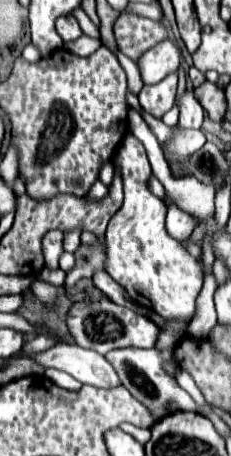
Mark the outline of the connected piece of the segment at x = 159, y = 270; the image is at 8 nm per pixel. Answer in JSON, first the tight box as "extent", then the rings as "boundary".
{"extent":[106,134,202,322],"boundary":[[[128,134],[118,146],[112,162],[122,174],[124,204],[112,216],[106,230],[106,270],[136,304],[148,306],[150,302],[150,308],[162,318],[190,322],[194,316],[194,302],[202,288],[202,272],[196,258],[164,228],[166,208],[164,202],[148,190],[150,162],[142,142]]]}

